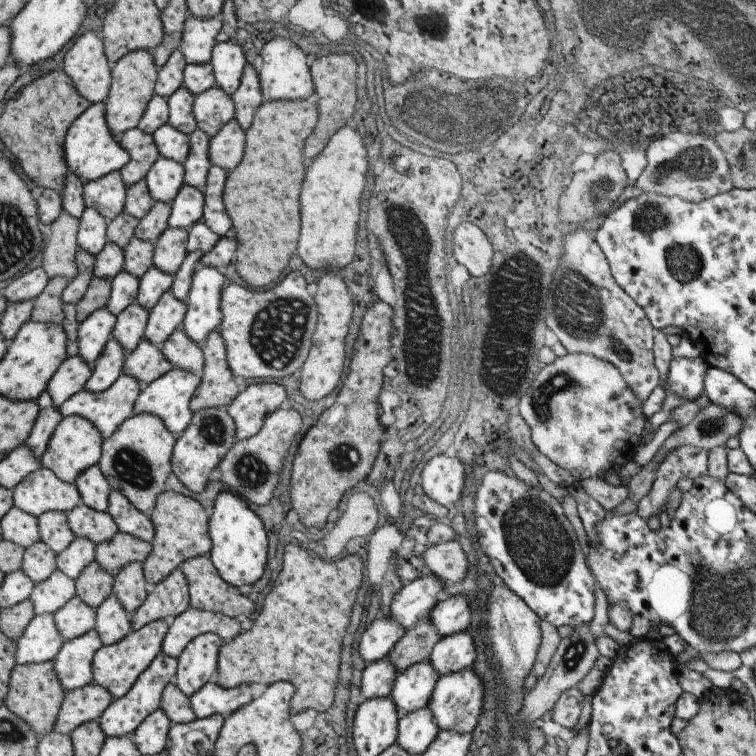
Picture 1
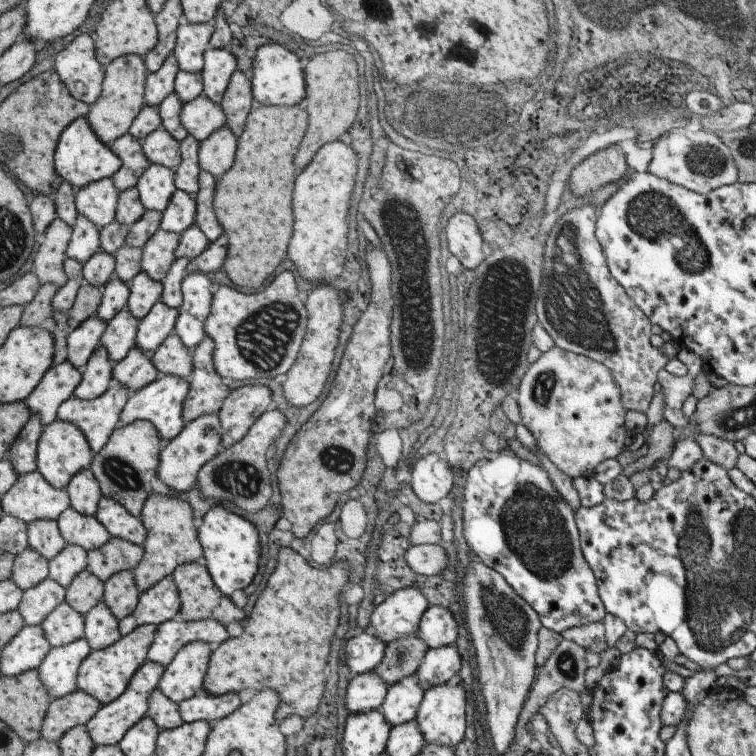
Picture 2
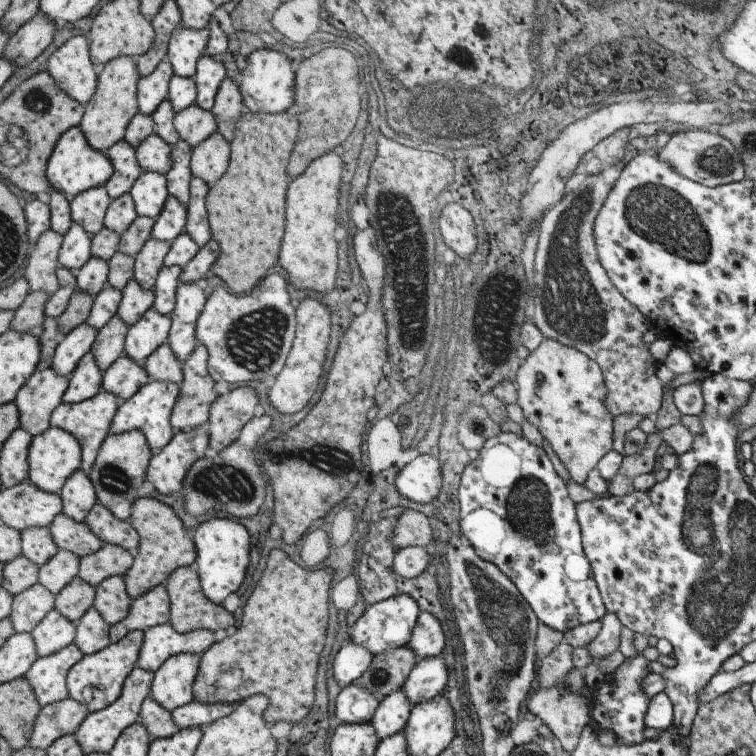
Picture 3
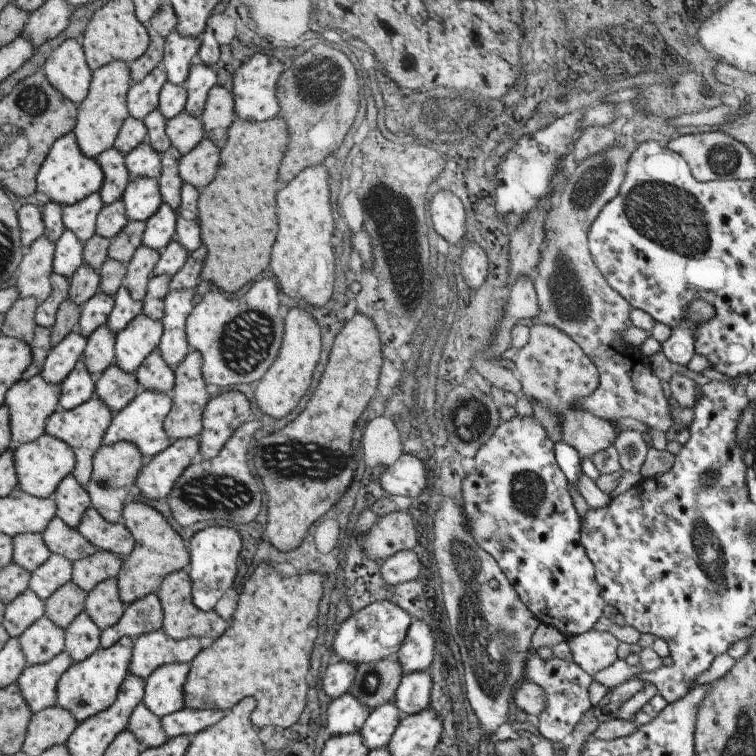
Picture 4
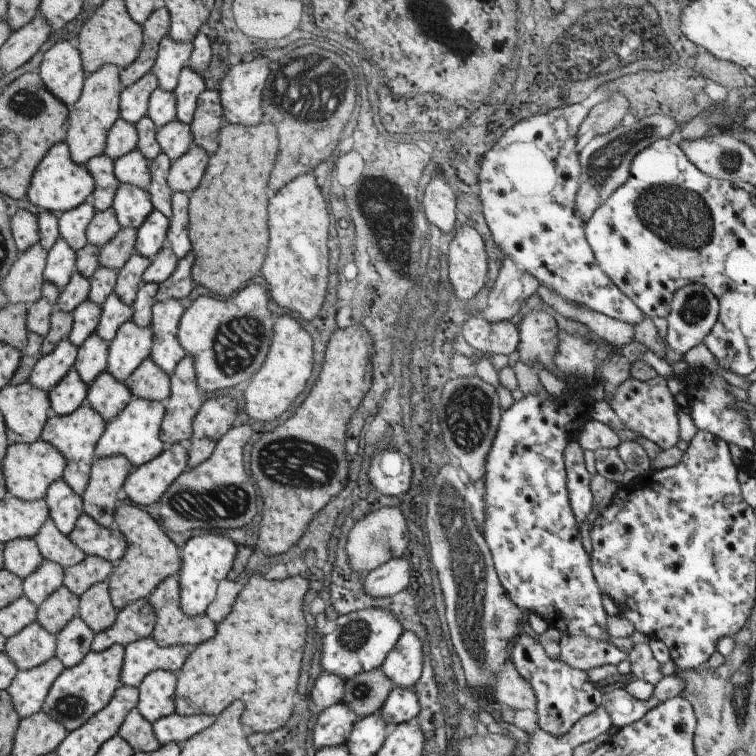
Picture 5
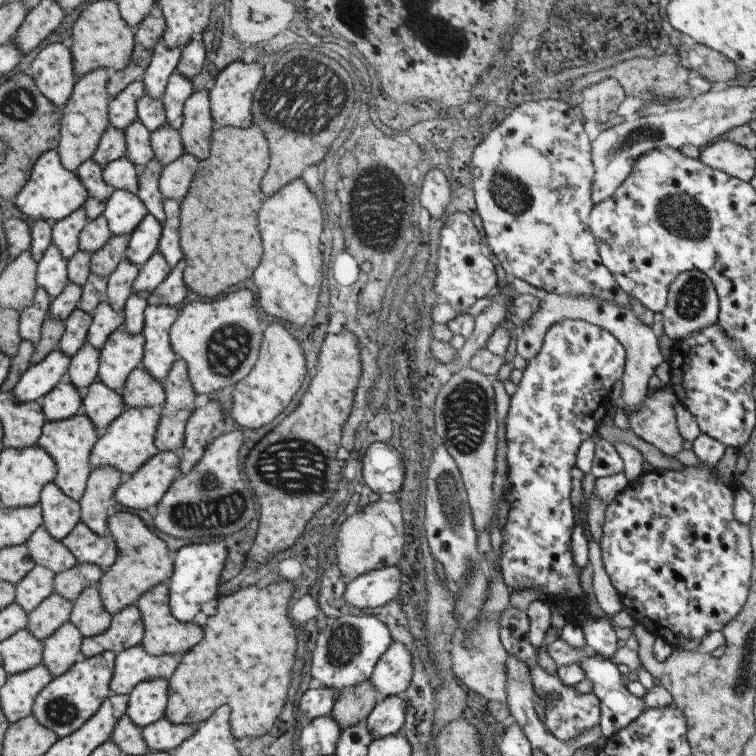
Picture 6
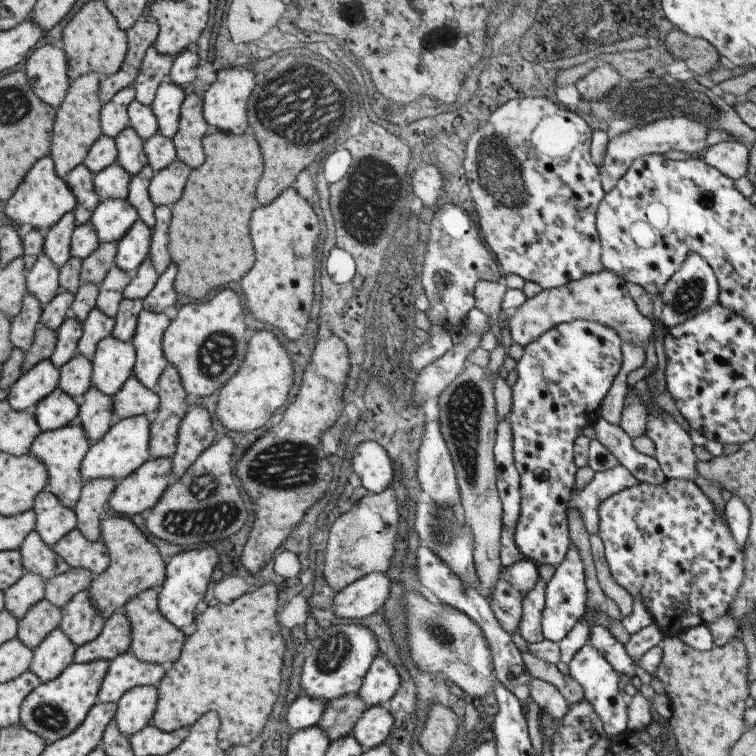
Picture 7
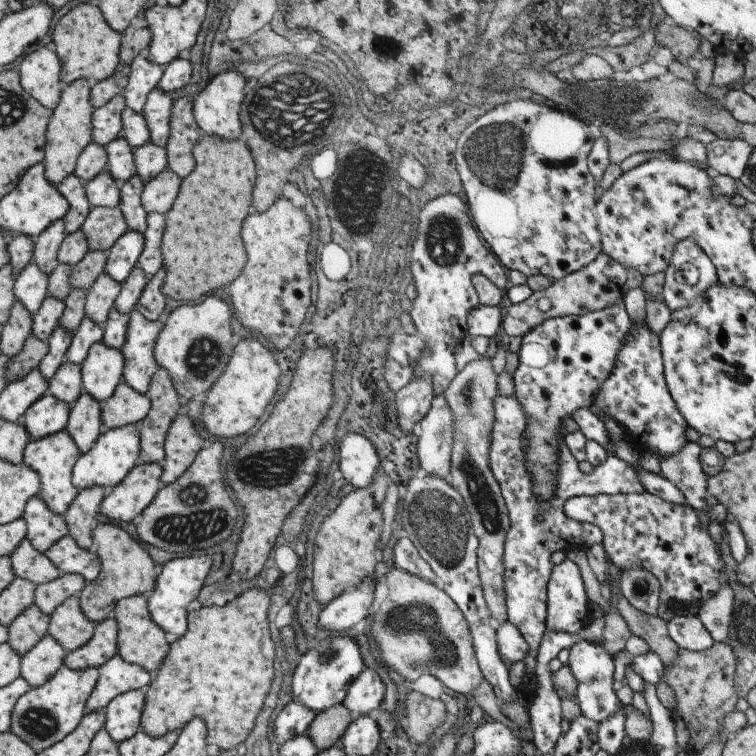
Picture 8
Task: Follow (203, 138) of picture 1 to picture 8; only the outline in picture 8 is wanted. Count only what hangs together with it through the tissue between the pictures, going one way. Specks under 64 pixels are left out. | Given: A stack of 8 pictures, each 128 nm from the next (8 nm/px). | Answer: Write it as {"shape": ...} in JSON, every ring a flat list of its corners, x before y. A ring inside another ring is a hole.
{"shape":[[136,173,119,185,119,210,125,218,128,230,139,233,145,232,146,229,146,212,141,206,140,198,143,185]]}

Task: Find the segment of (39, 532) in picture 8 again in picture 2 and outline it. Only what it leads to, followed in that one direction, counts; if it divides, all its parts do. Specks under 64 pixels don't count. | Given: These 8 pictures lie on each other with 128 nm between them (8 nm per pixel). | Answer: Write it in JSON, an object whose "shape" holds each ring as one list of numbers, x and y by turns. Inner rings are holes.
{"shape":[[89,468,80,470,71,477,64,488,69,496,69,507,79,514,94,516,101,490]]}

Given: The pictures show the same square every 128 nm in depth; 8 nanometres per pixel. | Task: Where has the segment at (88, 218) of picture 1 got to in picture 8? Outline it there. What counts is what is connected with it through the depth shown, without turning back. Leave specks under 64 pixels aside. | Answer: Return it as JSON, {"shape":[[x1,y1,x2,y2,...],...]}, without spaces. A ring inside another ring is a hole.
{"shape":[[32,262,13,278,13,296,29,314,35,314,47,296,47,274,39,272]]}

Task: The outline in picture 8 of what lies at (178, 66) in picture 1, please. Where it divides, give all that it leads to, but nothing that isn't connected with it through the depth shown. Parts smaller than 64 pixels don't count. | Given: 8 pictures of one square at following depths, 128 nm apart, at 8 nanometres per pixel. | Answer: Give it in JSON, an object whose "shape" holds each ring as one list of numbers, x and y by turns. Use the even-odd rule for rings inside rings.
{"shape":[[121,94,113,96,103,106,93,109,91,113,91,141,105,146,120,136,121,112,125,108,125,100]]}

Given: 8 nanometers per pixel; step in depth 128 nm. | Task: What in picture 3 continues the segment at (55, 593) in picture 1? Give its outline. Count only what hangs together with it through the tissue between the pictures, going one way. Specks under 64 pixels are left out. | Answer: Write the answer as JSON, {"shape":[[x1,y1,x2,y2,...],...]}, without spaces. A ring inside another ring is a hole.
{"shape":[[35,583,16,594,11,601,9,620,15,633,31,632,53,608,54,594,45,586]]}

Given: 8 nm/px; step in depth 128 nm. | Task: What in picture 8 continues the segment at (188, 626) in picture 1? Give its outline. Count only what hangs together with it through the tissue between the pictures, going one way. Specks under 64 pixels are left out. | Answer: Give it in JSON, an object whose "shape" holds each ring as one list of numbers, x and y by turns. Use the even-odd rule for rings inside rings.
{"shape":[[117,654,98,667,97,672,97,682,85,700,85,713,104,709,112,698,125,691,144,690,152,679,145,668,125,662]]}

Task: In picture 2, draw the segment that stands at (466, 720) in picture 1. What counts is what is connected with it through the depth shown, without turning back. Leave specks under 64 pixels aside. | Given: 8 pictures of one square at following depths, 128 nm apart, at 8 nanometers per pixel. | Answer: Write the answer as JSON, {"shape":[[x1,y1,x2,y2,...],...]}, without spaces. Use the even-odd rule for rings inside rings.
{"shape":[[439,684,423,693,415,722,424,744,454,747,465,730,465,691,462,684]]}

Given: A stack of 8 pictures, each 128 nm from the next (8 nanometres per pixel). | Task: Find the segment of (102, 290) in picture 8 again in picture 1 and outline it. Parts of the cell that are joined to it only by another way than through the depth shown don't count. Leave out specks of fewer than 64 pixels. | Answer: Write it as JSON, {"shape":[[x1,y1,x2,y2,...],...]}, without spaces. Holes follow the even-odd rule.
{"shape":[[165,227,165,230,153,242,152,266,165,274,179,270,185,258,185,241,188,230,185,228]]}

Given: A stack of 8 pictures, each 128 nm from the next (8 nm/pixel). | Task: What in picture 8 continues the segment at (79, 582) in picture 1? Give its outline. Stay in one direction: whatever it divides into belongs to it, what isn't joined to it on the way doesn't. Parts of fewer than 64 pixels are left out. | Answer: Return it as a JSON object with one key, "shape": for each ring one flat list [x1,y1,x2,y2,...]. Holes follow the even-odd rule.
{"shape":[[35,604,29,605,7,626,7,644,13,652,23,656,46,635,49,615,43,614]]}

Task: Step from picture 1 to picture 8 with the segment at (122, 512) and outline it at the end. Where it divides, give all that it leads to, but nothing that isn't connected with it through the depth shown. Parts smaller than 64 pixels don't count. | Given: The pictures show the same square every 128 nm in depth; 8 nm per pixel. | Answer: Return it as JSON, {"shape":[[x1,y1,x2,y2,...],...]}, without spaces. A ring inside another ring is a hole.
{"shape":[[68,534,54,542,44,554,57,566,60,574,79,574,86,583,99,574,101,562,96,553,92,549,79,548]]}

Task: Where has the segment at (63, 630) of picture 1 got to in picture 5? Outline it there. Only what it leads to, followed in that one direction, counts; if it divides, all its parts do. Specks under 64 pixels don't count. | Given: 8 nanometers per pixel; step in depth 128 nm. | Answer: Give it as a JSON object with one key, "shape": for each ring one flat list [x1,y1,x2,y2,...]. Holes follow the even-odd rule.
{"shape":[[33,621,6,638,2,652,18,671,29,670,54,656,55,640,55,634,49,634]]}

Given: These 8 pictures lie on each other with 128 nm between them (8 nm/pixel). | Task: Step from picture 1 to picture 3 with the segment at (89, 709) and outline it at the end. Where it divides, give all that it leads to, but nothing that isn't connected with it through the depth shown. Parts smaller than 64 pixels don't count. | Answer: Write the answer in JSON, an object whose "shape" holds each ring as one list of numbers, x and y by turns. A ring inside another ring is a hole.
{"shape":[[69,697,40,707,27,745,46,750,57,738,73,734,87,715,87,708]]}

